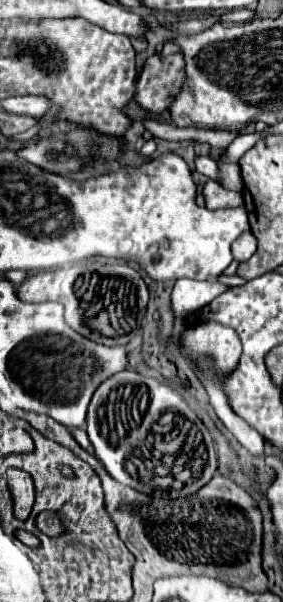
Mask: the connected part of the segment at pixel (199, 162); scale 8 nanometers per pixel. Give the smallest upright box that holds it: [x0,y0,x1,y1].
[196,156,220,182]

